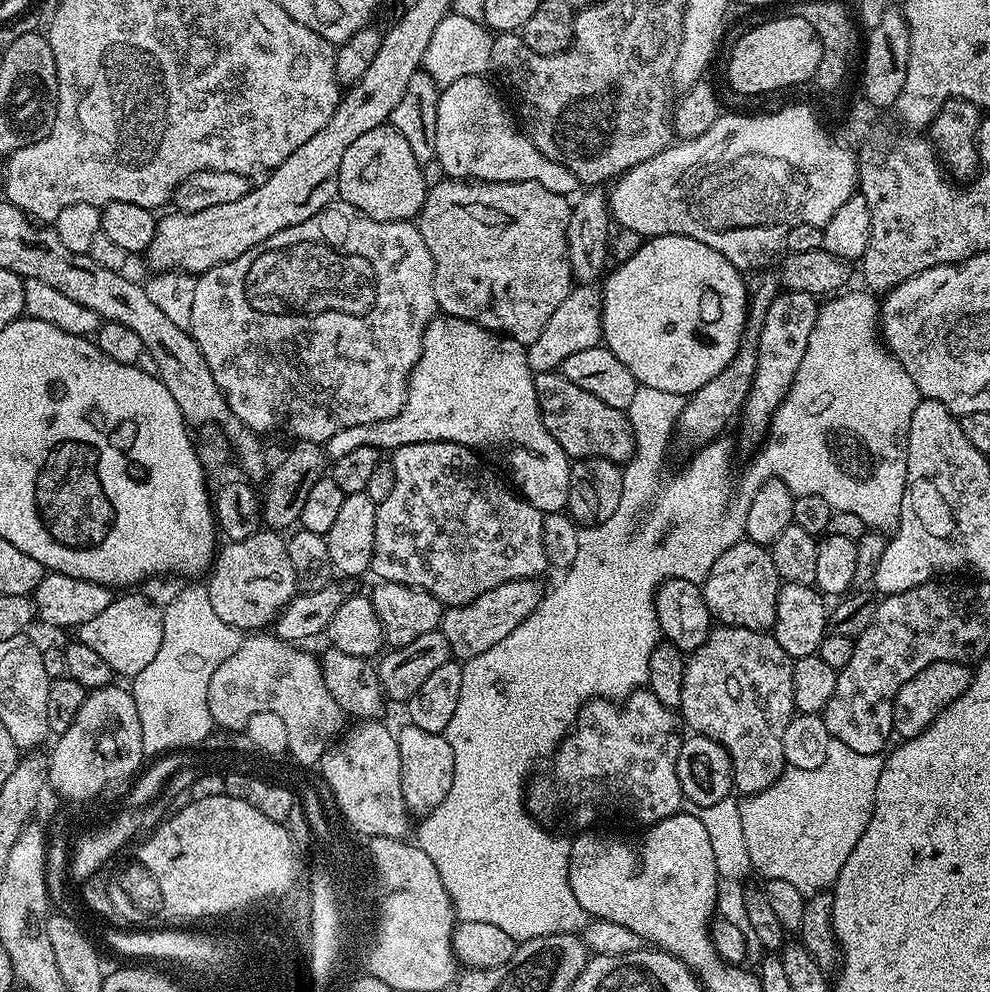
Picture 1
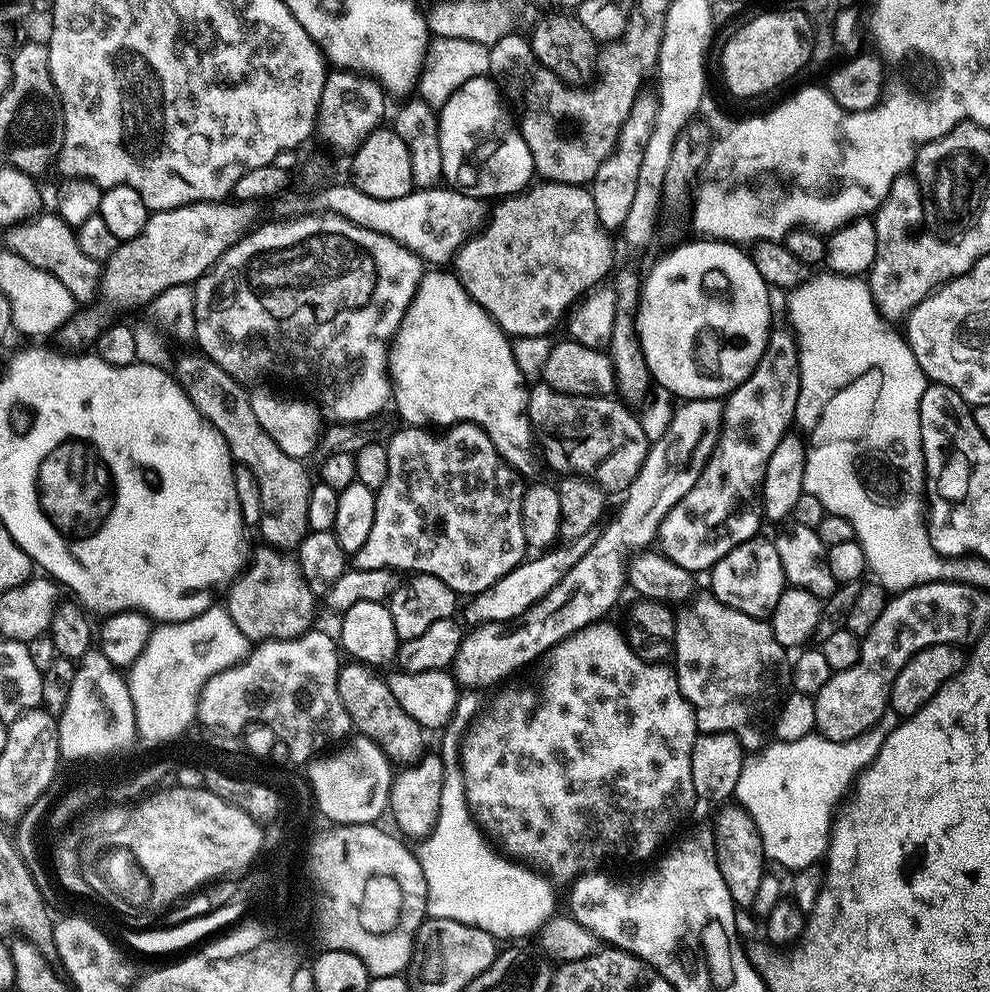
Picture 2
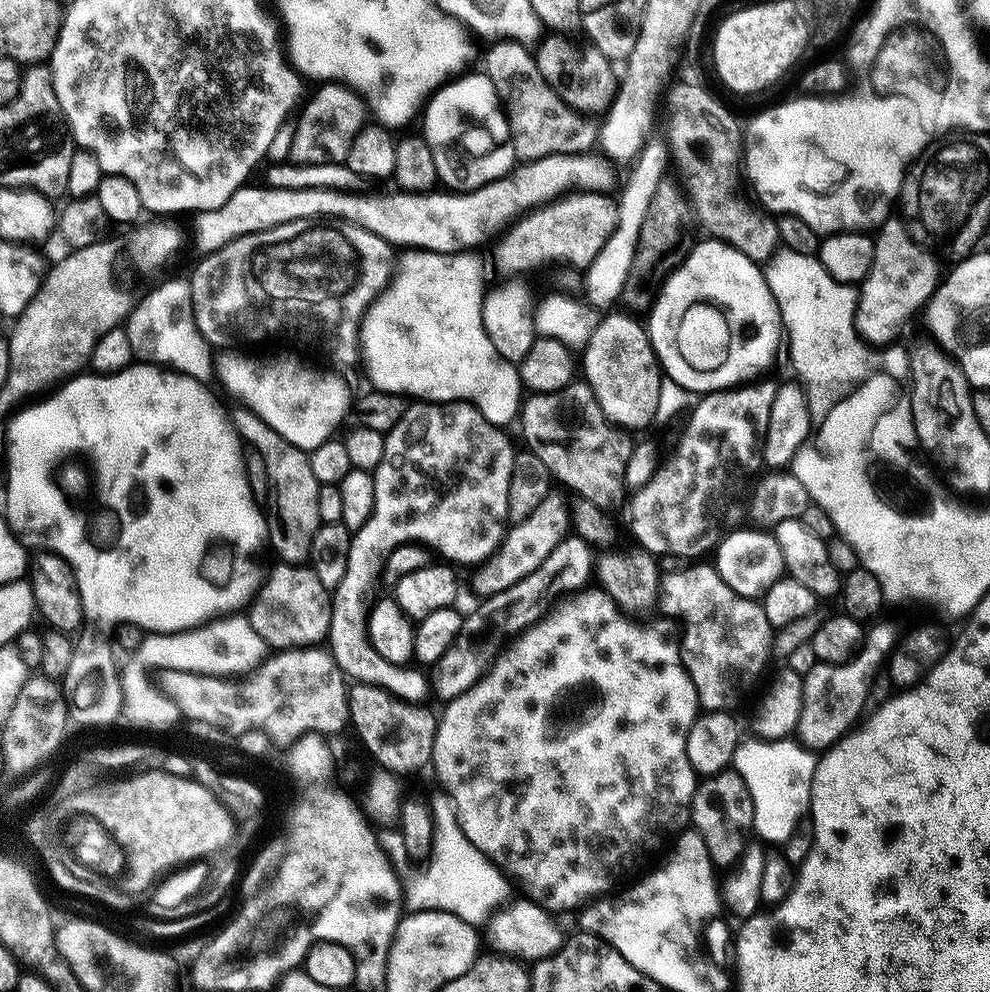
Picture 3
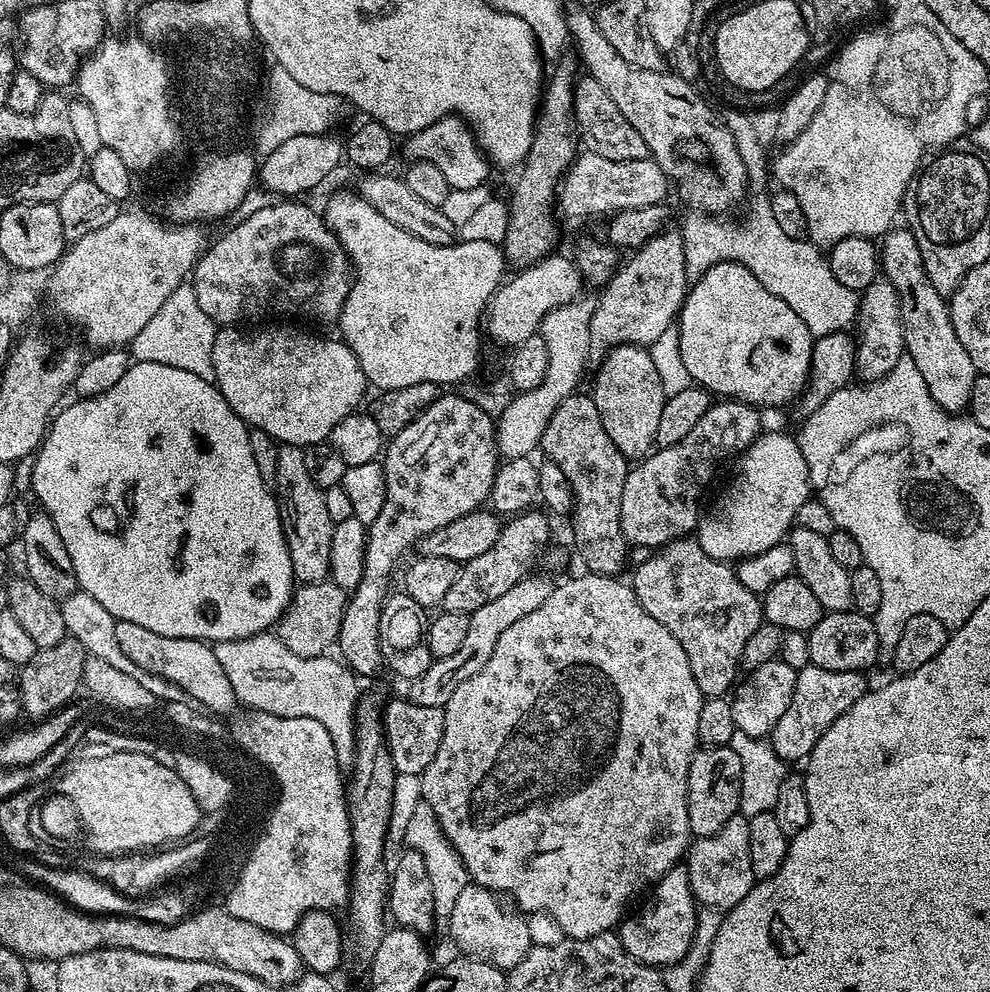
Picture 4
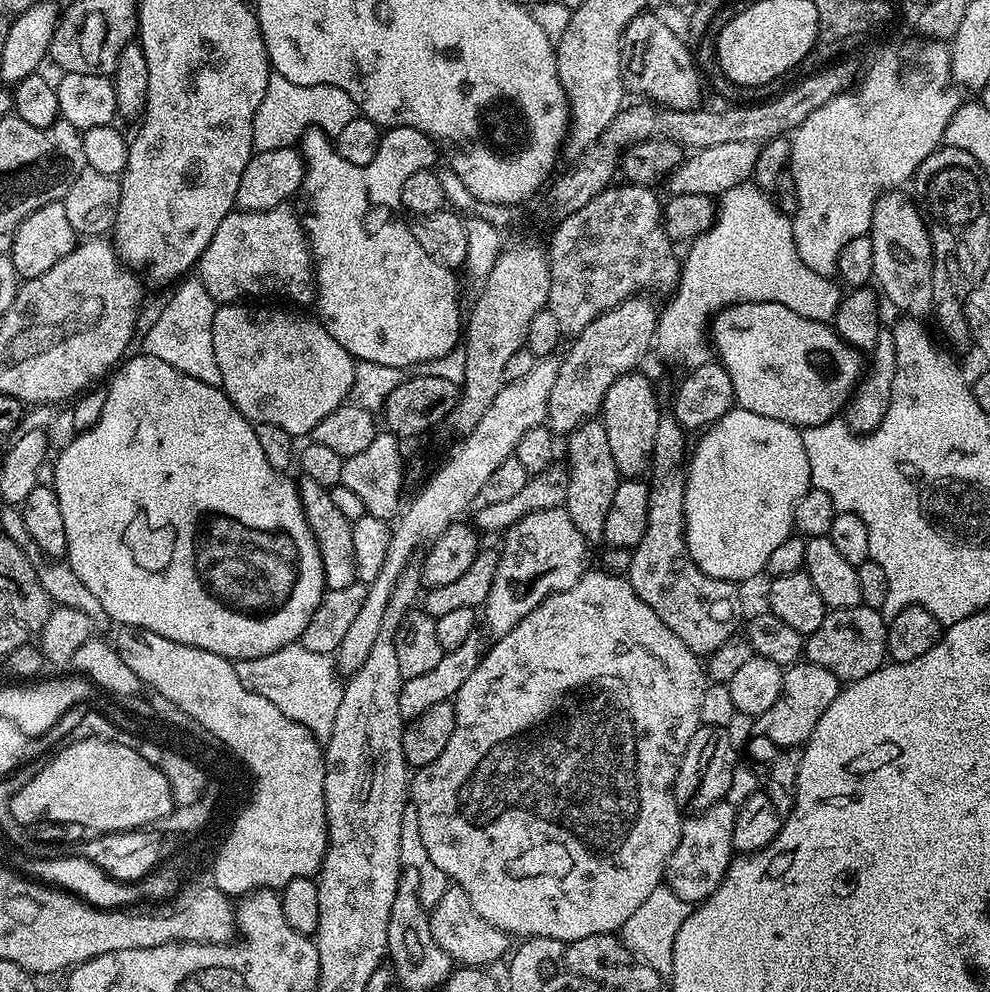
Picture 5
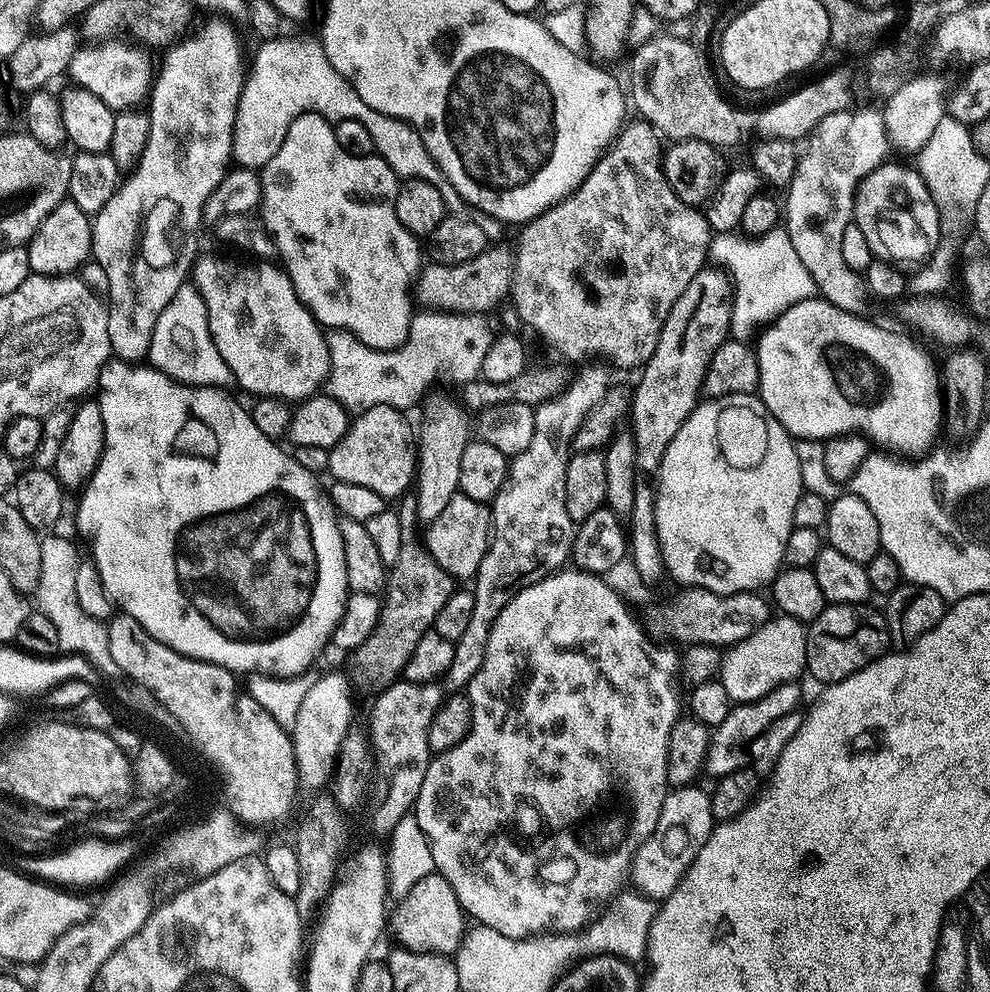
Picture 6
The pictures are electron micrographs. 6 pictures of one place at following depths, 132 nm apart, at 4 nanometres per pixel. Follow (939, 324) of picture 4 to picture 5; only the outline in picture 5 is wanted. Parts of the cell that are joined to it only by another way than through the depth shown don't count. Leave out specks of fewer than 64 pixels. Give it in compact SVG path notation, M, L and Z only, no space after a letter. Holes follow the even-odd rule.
M889 190L874 206L870 233L872 274L883 299L887 303L889 300L900 314L924 318L932 312L932 243L923 212L909 193L908 196L904 190Z

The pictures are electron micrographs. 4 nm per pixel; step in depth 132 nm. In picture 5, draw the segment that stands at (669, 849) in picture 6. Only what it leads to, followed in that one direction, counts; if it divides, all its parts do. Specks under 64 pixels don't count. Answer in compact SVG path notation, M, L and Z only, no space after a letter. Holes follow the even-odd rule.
M726 799L702 813L692 814L681 823L680 842L665 868L665 883L683 901L697 904L705 900L721 884L733 858L734 818L737 807Z

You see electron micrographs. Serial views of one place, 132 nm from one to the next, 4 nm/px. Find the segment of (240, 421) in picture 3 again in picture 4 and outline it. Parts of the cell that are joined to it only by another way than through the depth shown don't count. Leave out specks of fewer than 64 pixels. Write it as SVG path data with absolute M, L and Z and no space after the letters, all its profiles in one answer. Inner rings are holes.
M300 446L281 447L278 454L278 484L288 488L288 504L292 507L292 528L287 529L288 553L292 559L294 576L301 585L323 584L329 579L330 542L332 541L333 522L326 511L324 489L314 486L306 471L304 448Z

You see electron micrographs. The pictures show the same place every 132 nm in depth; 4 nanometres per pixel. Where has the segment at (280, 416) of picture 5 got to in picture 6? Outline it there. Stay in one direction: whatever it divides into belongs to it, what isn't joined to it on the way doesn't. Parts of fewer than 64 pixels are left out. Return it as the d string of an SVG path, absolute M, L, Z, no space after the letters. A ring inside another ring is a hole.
M201 255L192 265L190 280L202 294L202 302L206 302L212 341L218 346L218 354L222 354L222 362L230 366L235 387L249 392L252 398L283 402L307 400L317 395L329 381L331 350L325 329L298 298L287 272L280 268L276 270L266 262L253 264L256 265L251 268L248 264Z

